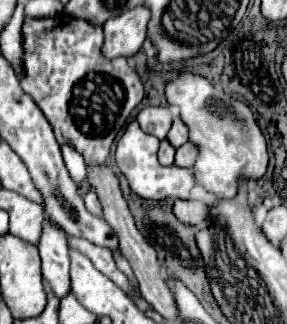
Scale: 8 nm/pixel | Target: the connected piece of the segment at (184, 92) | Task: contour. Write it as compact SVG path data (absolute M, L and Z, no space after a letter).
M180 71L172 81L166 83L166 101L180 109L180 119L188 127L188 141L198 147L198 159L194 163L194 177L202 181L202 187L216 197L230 199L236 195L238 179L260 179L268 167L266 139L256 125L256 119L248 105L234 101L222 89L214 87L212 81L202 75Z

